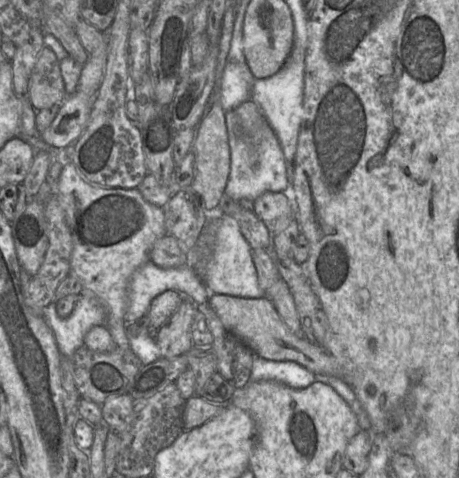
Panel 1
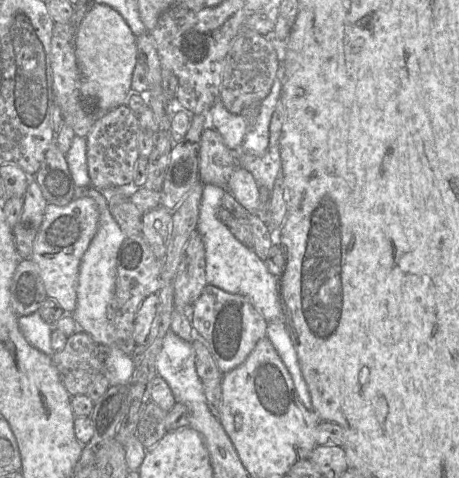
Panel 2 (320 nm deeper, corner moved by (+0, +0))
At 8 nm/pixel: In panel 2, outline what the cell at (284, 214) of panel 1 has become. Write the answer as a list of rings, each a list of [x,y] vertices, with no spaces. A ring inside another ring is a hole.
[[[238,167],[231,175],[227,191],[249,212],[257,213],[260,207],[259,187],[252,174]]]

